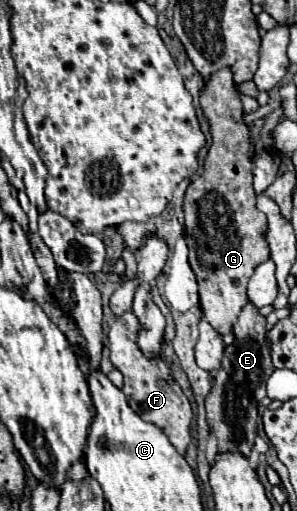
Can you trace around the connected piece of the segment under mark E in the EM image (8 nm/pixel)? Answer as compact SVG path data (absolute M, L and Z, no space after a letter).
M246 303L238 321L232 329L234 343L224 349L222 367L214 373L212 389L206 397L208 425L214 429L218 439L218 451L240 451L250 455L256 437L256 419L258 419L258 401L266 397L266 381L274 371L270 361L270 347L266 343L266 317Z

